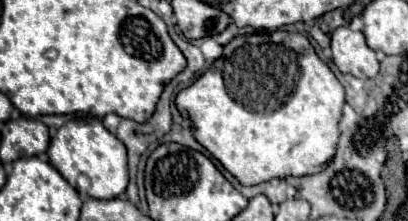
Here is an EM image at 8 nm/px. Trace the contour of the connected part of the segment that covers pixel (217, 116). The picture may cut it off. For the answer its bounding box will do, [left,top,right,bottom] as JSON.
[175,30,345,186]

